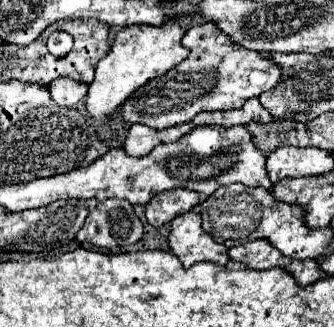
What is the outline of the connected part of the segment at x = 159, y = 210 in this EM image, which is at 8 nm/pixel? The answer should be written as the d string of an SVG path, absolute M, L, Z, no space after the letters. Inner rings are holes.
M171 189L159 193L145 205L145 217L153 227L163 227L177 215L183 215L185 211L197 207L199 203L201 203L199 193L193 193L189 189Z

